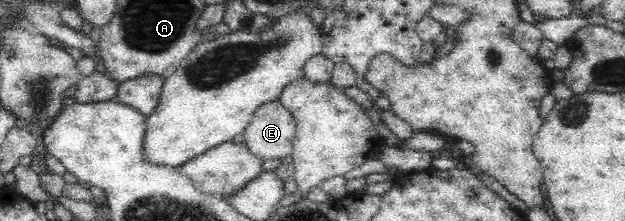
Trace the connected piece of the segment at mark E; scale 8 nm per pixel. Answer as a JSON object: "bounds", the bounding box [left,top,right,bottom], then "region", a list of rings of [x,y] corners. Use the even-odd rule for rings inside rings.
{"bounds":[244,100,296,160],"region":[[[279,100],[260,105],[244,129],[244,145],[262,160],[279,160],[290,156],[296,132],[294,117]]]}

